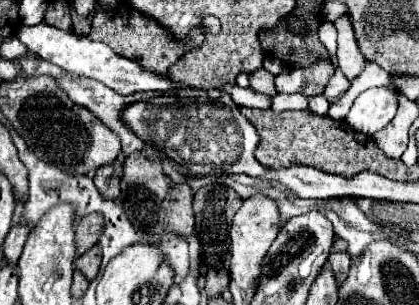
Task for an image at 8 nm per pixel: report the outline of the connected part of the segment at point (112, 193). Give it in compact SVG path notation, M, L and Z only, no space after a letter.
M117 160L113 162L111 166L101 166L95 176L93 176L93 182L95 182L95 188L99 190L99 194L107 200L119 200L119 182L121 182L121 174L123 174L123 162Z

